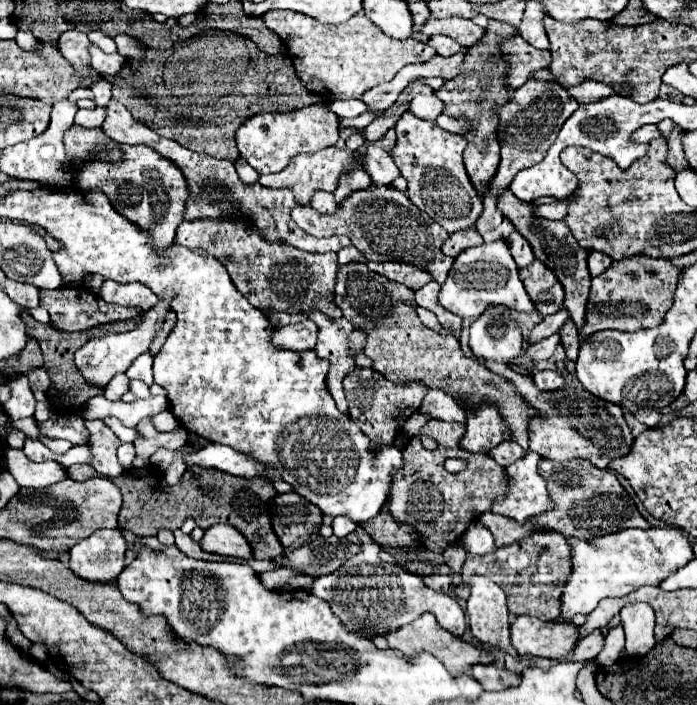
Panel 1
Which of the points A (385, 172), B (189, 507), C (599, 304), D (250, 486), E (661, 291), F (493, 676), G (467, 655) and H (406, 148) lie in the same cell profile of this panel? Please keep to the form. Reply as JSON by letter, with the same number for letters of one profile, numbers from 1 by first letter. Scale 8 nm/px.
{"A":1,"B":2,"C":3,"D":2,"E":3,"F":4,"G":5,"H":6}

